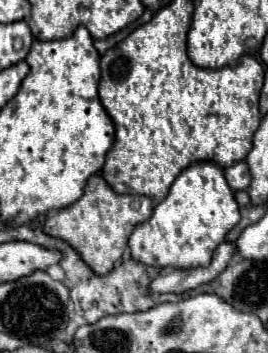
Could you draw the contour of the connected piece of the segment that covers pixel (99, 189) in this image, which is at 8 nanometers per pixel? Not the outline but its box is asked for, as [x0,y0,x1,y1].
[43,173,153,275]

